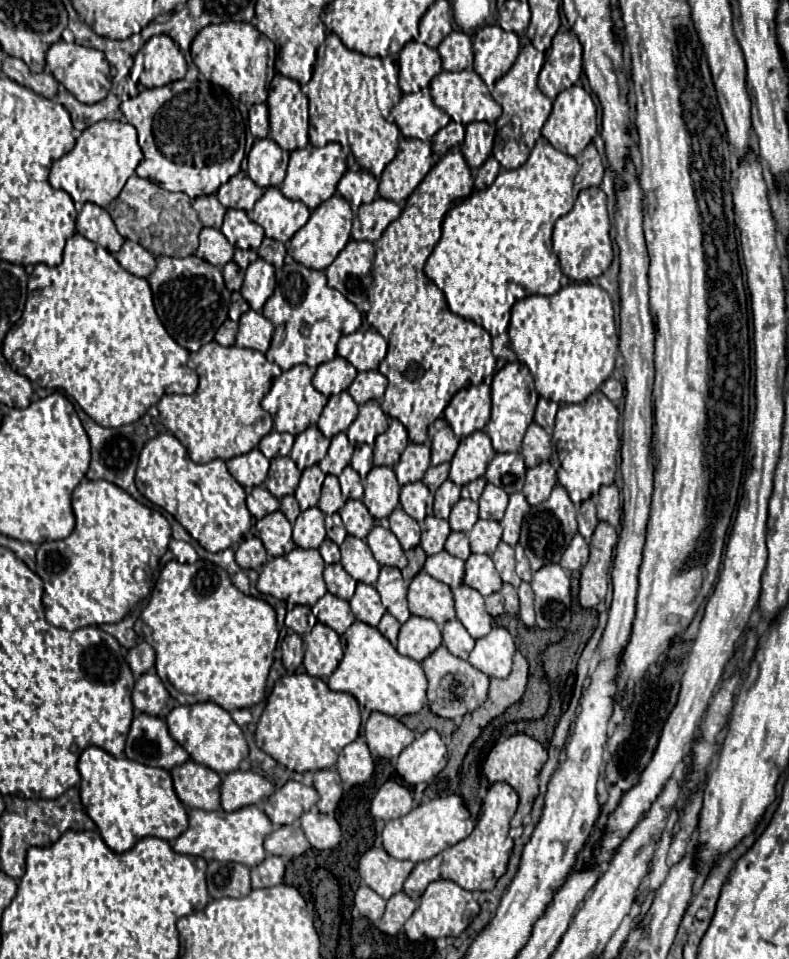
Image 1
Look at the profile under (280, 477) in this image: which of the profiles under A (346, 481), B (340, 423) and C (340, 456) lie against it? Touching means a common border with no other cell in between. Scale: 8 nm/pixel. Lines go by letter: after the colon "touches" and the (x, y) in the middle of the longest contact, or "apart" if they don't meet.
A: apart
B: apart
C: apart

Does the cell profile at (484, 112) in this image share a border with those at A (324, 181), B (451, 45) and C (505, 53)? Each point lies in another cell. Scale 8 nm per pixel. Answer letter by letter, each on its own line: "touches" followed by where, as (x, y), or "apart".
A: apart
B: touches (457, 70)
C: touches (481, 78)

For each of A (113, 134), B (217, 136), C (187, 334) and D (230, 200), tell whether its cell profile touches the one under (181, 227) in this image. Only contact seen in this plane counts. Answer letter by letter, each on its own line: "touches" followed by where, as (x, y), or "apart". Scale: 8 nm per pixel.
A: touches (120, 191)
B: touches (161, 186)
C: touches (175, 256)
D: apart

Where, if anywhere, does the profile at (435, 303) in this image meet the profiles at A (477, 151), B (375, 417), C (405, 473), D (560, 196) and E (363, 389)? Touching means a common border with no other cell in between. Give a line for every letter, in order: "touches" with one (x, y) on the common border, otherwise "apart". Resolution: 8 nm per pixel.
A: touches (465, 159)
B: touches (383, 411)
C: touches (419, 443)
D: touches (437, 285)
E: touches (386, 385)

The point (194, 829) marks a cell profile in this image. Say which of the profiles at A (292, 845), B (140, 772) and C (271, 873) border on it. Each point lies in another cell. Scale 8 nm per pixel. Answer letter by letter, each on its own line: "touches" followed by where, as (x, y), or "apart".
A: touches (264, 839)
B: touches (187, 826)
C: touches (259, 862)

